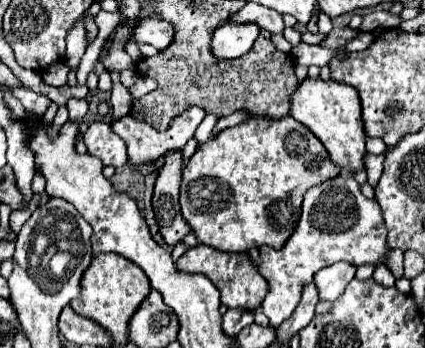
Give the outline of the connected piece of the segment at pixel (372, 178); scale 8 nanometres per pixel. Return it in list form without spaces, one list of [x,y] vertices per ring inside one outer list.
[[[374,154],[366,156],[366,174],[368,174],[368,184],[372,188],[378,186],[378,180],[382,176],[382,160],[384,160],[384,154],[382,156],[374,156]]]

